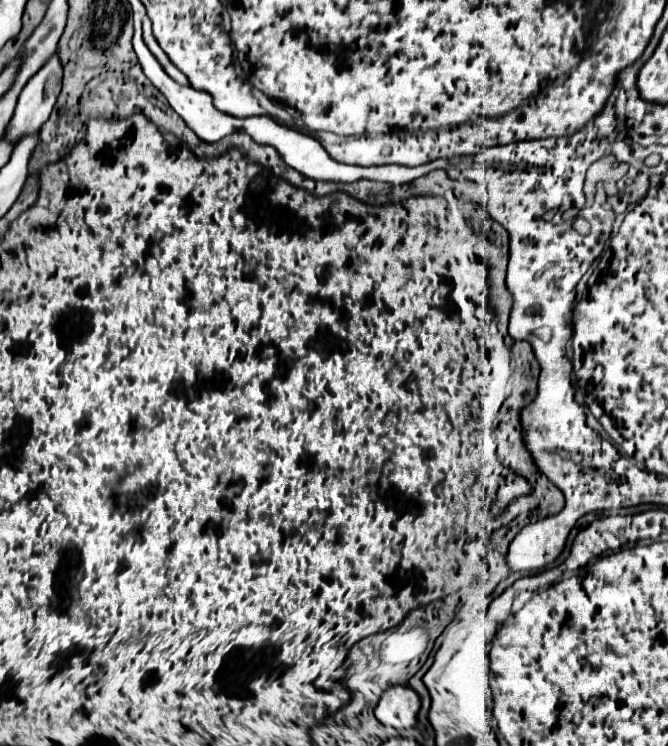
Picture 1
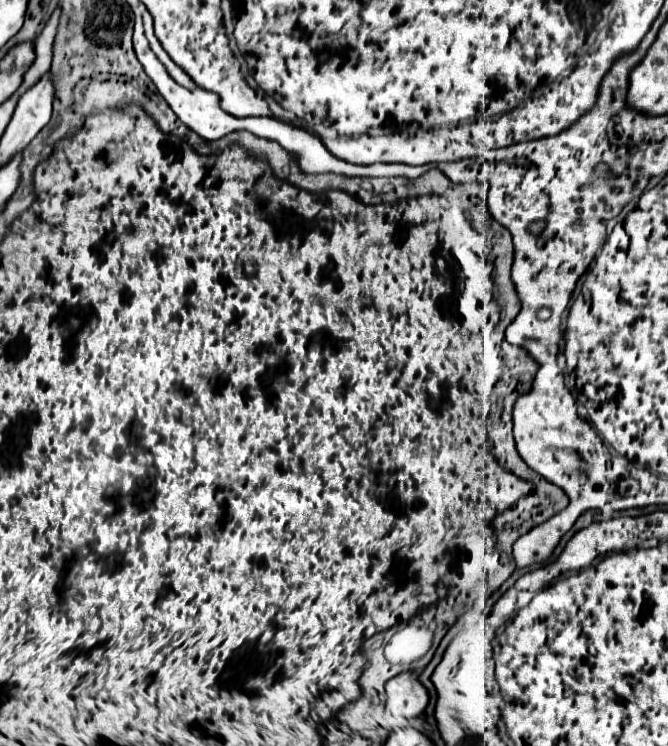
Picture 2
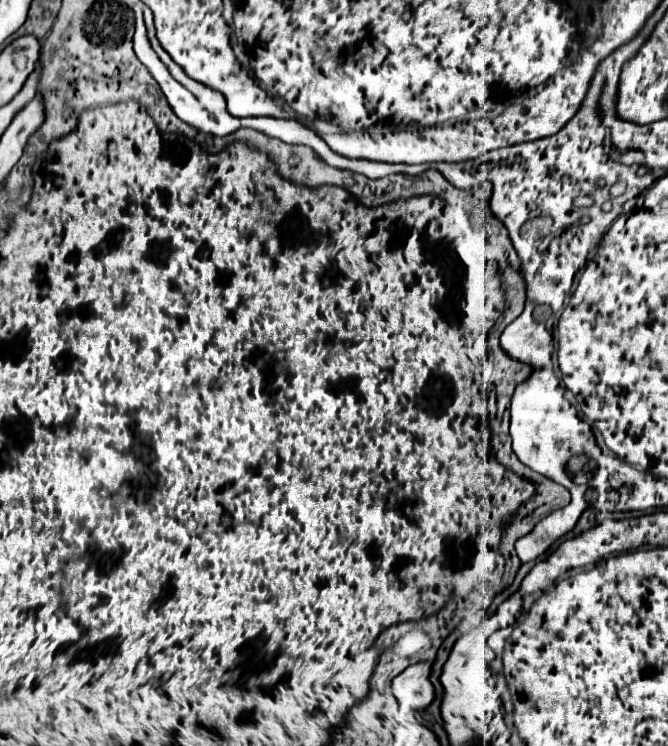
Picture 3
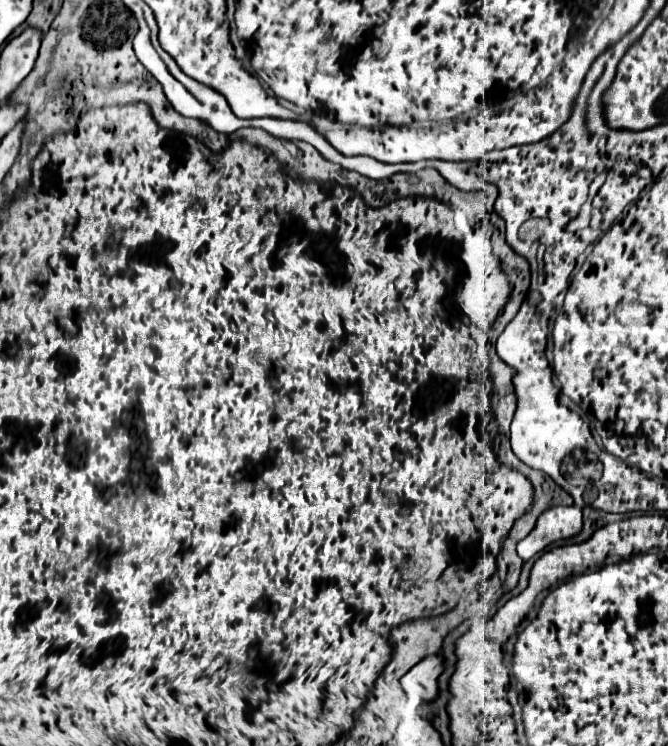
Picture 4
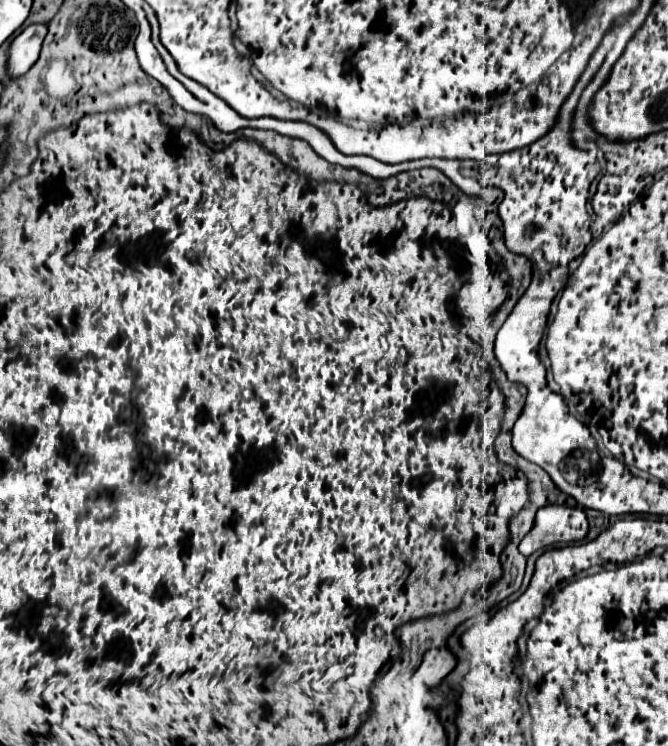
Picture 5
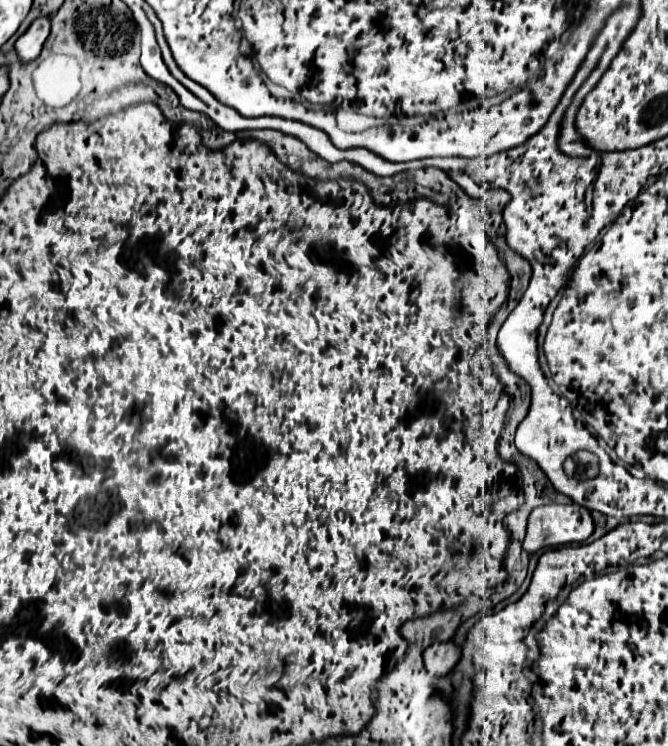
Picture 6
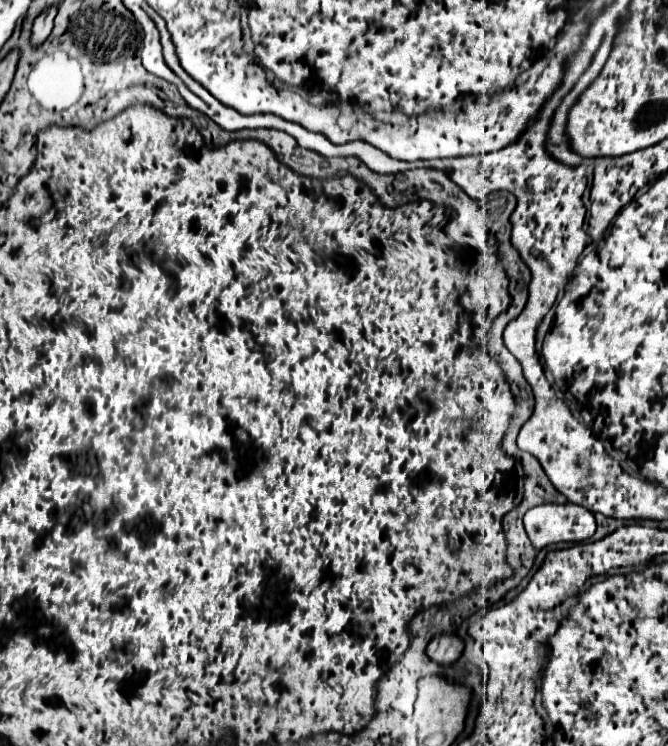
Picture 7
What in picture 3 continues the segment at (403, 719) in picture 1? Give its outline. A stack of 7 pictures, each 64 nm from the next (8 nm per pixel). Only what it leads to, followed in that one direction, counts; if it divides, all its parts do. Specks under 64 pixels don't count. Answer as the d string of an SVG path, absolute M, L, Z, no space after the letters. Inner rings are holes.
M418 662L392 680L392 694L400 706L406 704L420 712L434 700L434 686L428 682L430 668L430 662Z

